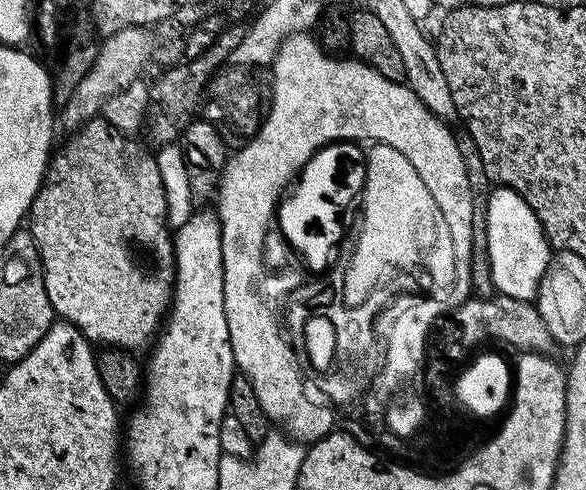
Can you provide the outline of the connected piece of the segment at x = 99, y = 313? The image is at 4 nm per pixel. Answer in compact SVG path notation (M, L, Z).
M103 118L88 120L69 138L70 140L62 148L60 145L52 153L49 166L45 169L45 180L41 184L41 189L35 194L27 217L27 231L35 238L35 246L39 250L39 258L43 266L43 282L47 286L47 298L54 313L62 321L80 328L81 333L94 345L136 350L135 348L141 348L145 343L148 345L158 335L171 307L173 283L177 280L177 263L173 253L174 233L165 219L167 206L170 203L167 199L167 189L163 186L163 179L159 174L156 155L144 143L136 144L138 142L136 139L124 136L119 130L115 130L111 122Z

